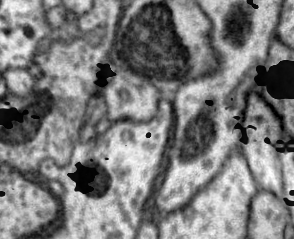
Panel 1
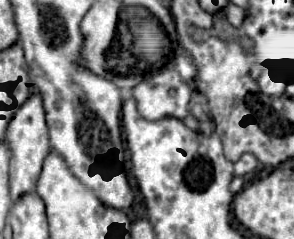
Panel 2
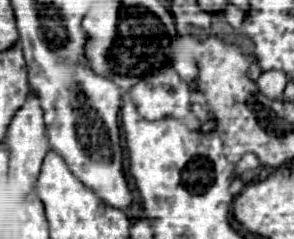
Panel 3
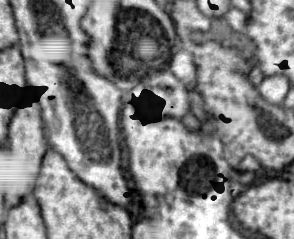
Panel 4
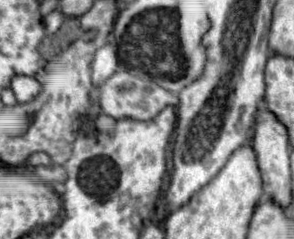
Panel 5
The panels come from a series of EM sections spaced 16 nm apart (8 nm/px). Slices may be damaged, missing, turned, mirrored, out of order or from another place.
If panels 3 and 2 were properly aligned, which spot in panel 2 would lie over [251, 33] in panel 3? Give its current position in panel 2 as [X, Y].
[251, 33]

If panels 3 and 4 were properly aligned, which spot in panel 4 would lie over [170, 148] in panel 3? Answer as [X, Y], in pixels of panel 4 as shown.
[171, 147]

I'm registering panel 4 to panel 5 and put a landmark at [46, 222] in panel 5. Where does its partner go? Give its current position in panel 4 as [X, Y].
[248, 228]

